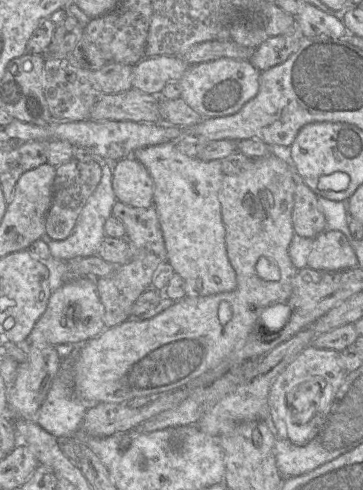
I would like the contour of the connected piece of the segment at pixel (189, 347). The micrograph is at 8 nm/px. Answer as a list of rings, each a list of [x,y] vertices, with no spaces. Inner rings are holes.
[[[270,153],[253,159],[250,166],[238,174],[224,175],[219,200],[227,256],[236,273],[235,290],[202,297],[185,296],[150,319],[128,319],[117,326],[105,328],[105,310],[98,296],[96,279],[72,278],[52,291],[44,313],[25,343],[17,345],[55,347],[80,344],[73,360],[74,391],[88,405],[122,404],[136,397],[175,390],[218,366],[252,333],[264,328],[260,326],[262,313],[275,304],[287,305],[292,292],[292,280],[298,269],[288,252],[295,232],[292,226],[294,183],[292,165],[287,156]]]

